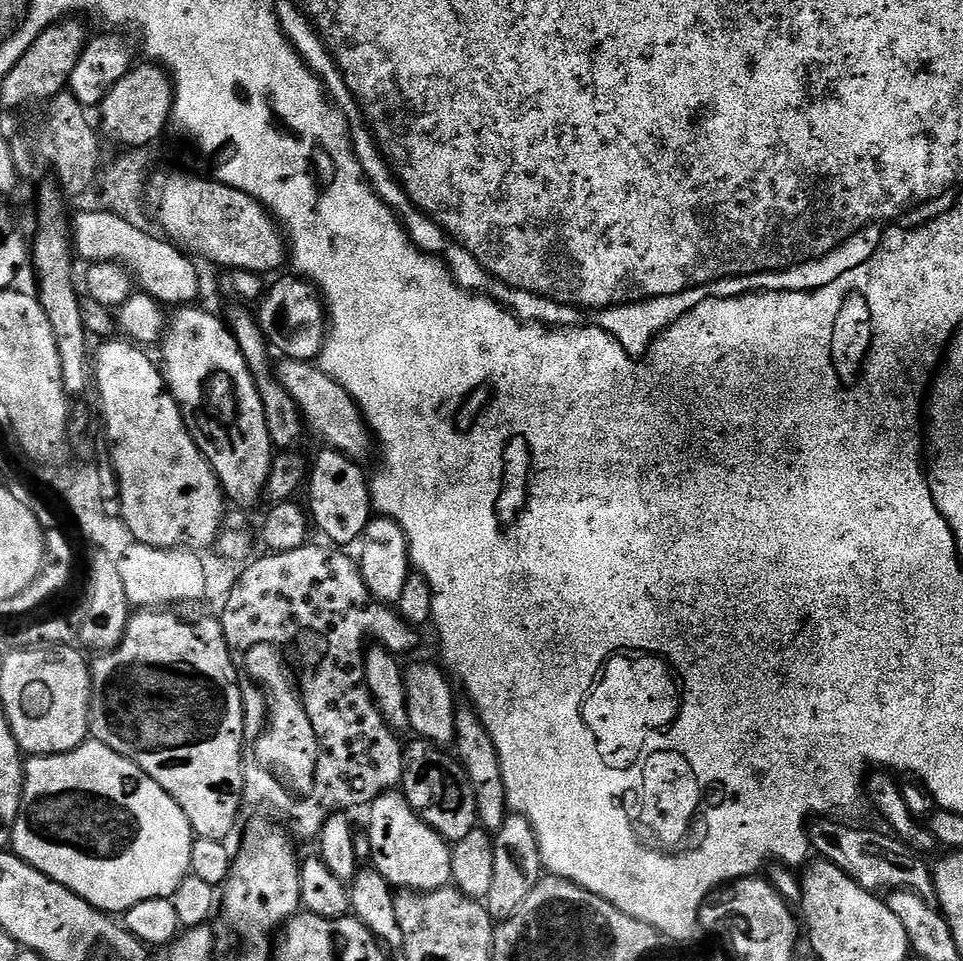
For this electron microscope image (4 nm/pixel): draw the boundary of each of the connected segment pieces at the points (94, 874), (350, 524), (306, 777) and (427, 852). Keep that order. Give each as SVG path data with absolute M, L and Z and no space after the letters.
M85 742L72 752L64 752L61 756L34 756L24 765L24 791L22 793L22 807L20 817L16 819L16 825L12 831L11 851L30 866L34 866L42 874L46 874L54 882L69 888L74 894L78 894L86 902L90 902L101 912L109 914L123 914L128 912L138 902L146 902L146 898L170 898L178 886L190 874L190 850L194 833L184 811L135 764L125 756L119 756L114 750L110 750L99 742Z
M320 450L316 461L311 461L310 475L306 480L306 493L310 520L329 536L336 546L355 545L363 537L369 520L373 519L374 509L370 495L370 484L359 463L348 459L342 452Z
M256 647L249 652L249 655L244 659L243 669L256 682L258 682L265 690L268 696L268 727L260 736L258 740L255 739L254 745L256 747L256 756L259 763L270 769L276 774L280 780L299 797L305 797L311 794L314 788L315 768L317 756L319 753L319 744L317 736L314 732L312 722L308 718L308 714L304 708L304 702L301 698L301 691L295 684L284 679L283 670L286 669L283 663L280 663L278 656L271 653L268 647Z
M403 791L382 793L367 809L371 867L396 890L433 892L452 884L452 849L410 806Z

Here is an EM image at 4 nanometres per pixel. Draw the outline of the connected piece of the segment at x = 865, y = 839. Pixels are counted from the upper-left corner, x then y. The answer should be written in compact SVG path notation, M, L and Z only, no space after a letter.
M816 818L811 821L808 828L808 838L813 849L820 851L819 855L829 860L834 866L838 866L858 886L862 886L868 892L887 894L893 890L906 892L917 892L925 898L932 898L936 895L936 883L932 880L933 869L923 864L925 862L919 855L912 852L896 836L887 834L883 836L880 832L871 832L868 828L851 828L848 824L839 824L836 818Z

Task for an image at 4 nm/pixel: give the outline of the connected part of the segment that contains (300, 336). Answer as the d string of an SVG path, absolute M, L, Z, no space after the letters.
M299 274L291 275L277 275L277 280L267 285L264 295L258 301L260 309L255 309L254 315L269 345L277 353L280 351L281 357L312 362L324 349L326 305L312 281Z

